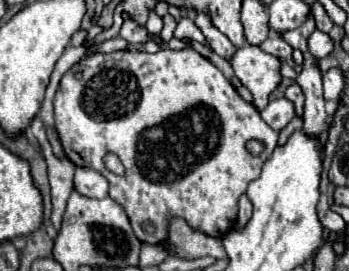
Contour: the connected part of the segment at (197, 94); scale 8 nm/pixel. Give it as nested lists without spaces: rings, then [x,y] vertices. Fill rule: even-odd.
[[[194,49],[90,53],[64,73],[54,97],[54,115],[66,157],[78,167],[100,171],[108,179],[110,199],[124,207],[134,235],[140,243],[148,245],[166,243],[170,221],[176,217],[186,219],[200,233],[224,237],[236,223],[240,195],[246,193],[250,181],[260,177],[260,167],[272,155],[278,141],[278,133],[264,123],[260,111],[252,103],[246,103],[230,81]],[[250,139],[264,141],[266,149],[262,155],[256,157],[246,149]],[[108,151],[120,157],[126,169],[124,175],[114,175],[104,167],[102,157]],[[144,221],[156,225],[154,235],[142,229]]]

